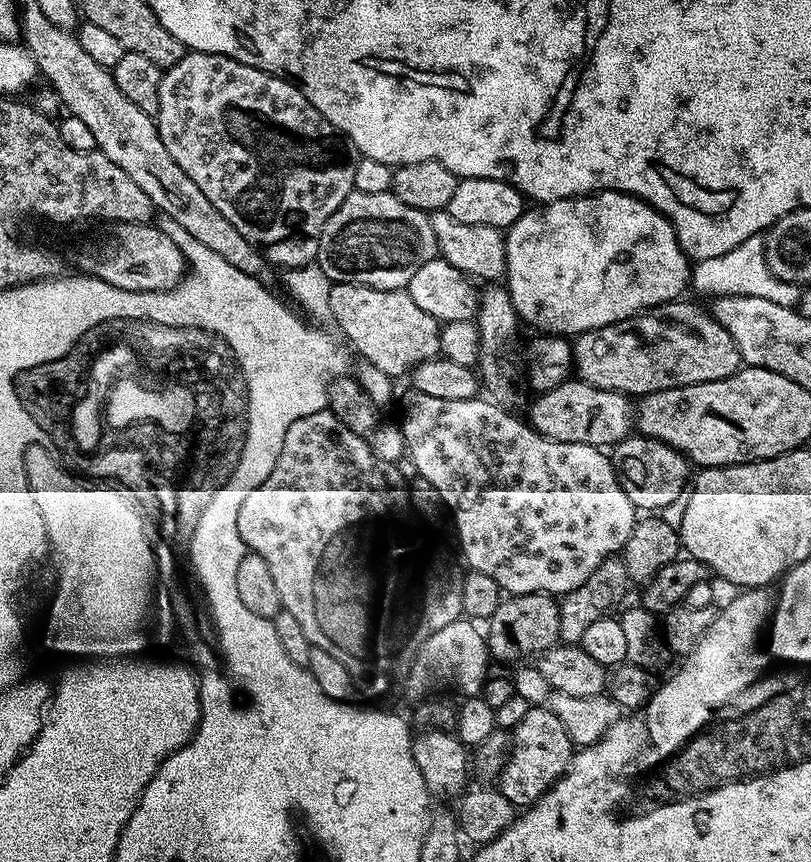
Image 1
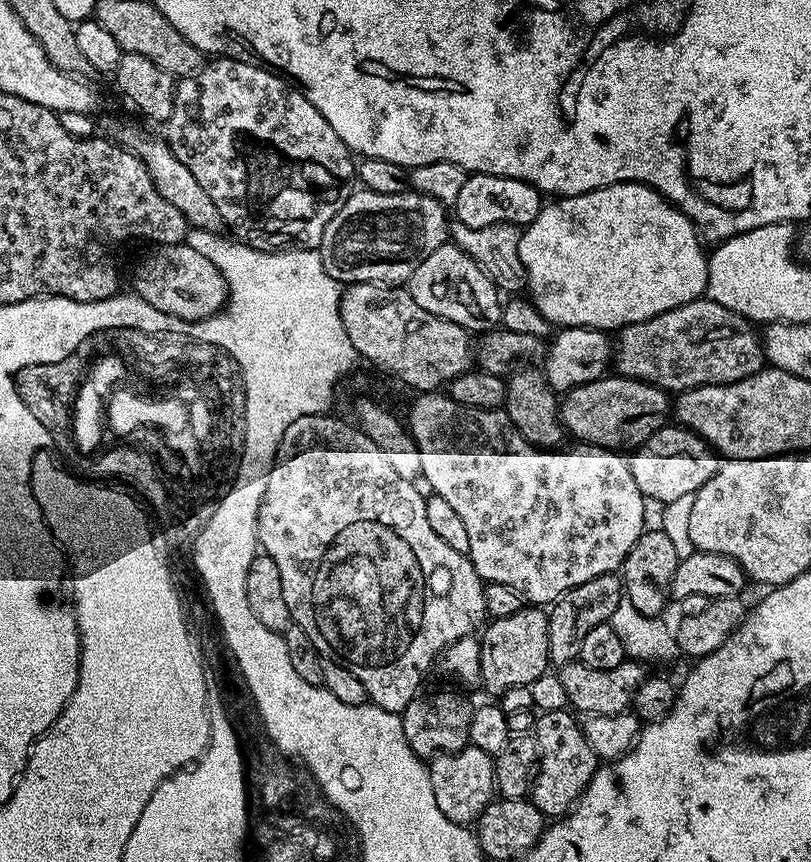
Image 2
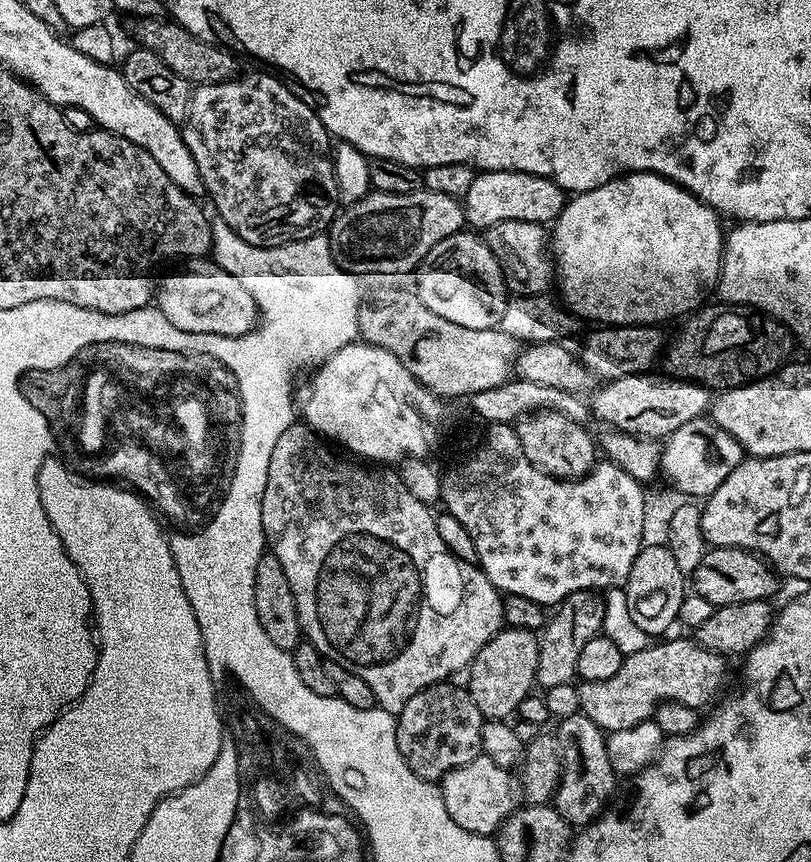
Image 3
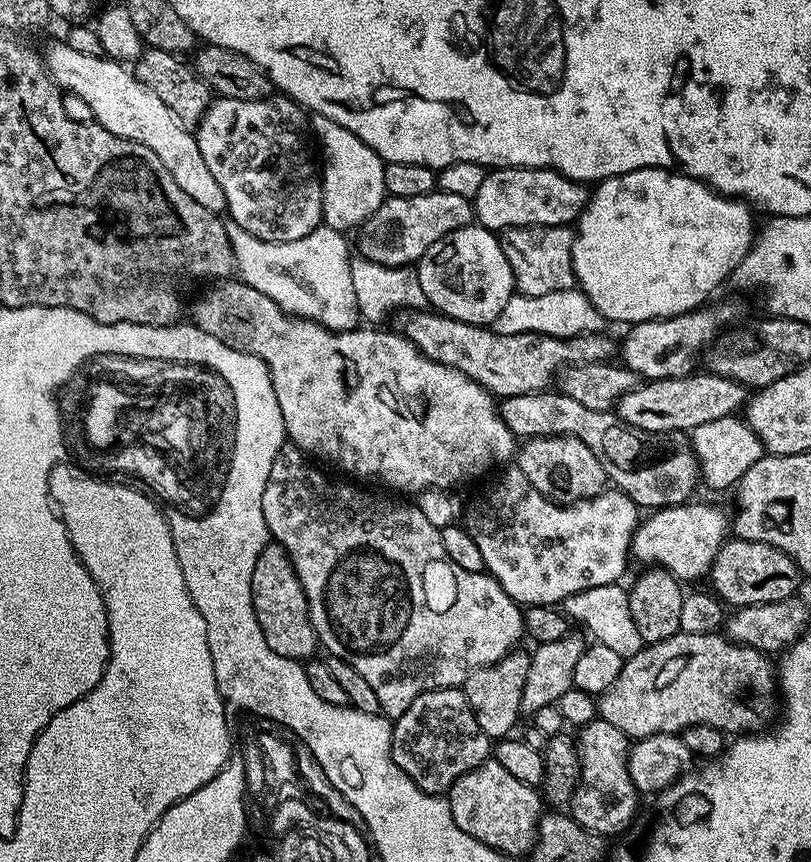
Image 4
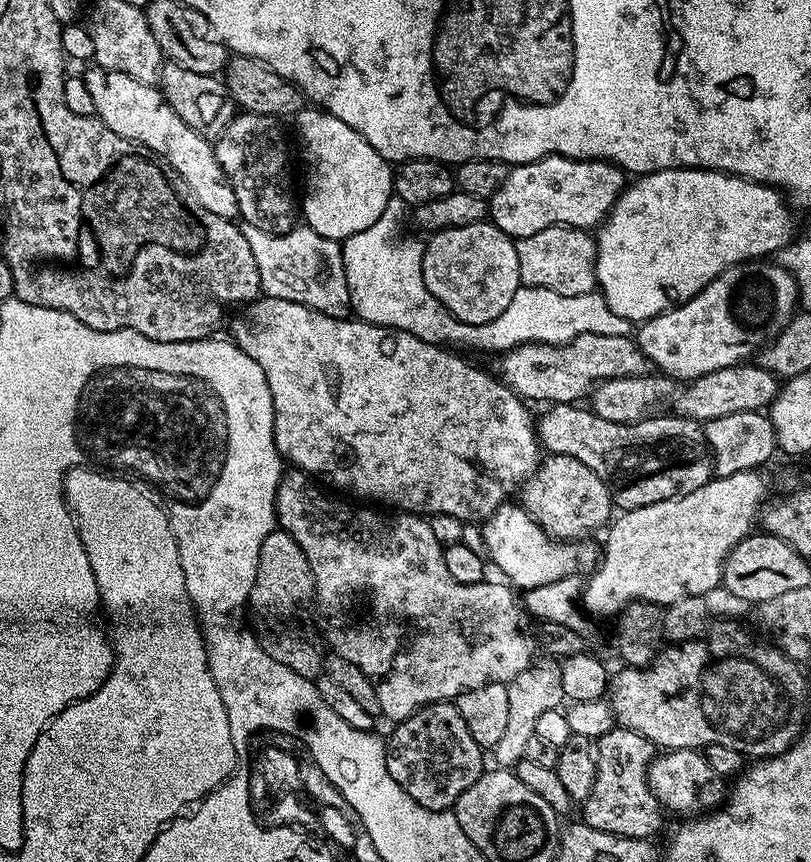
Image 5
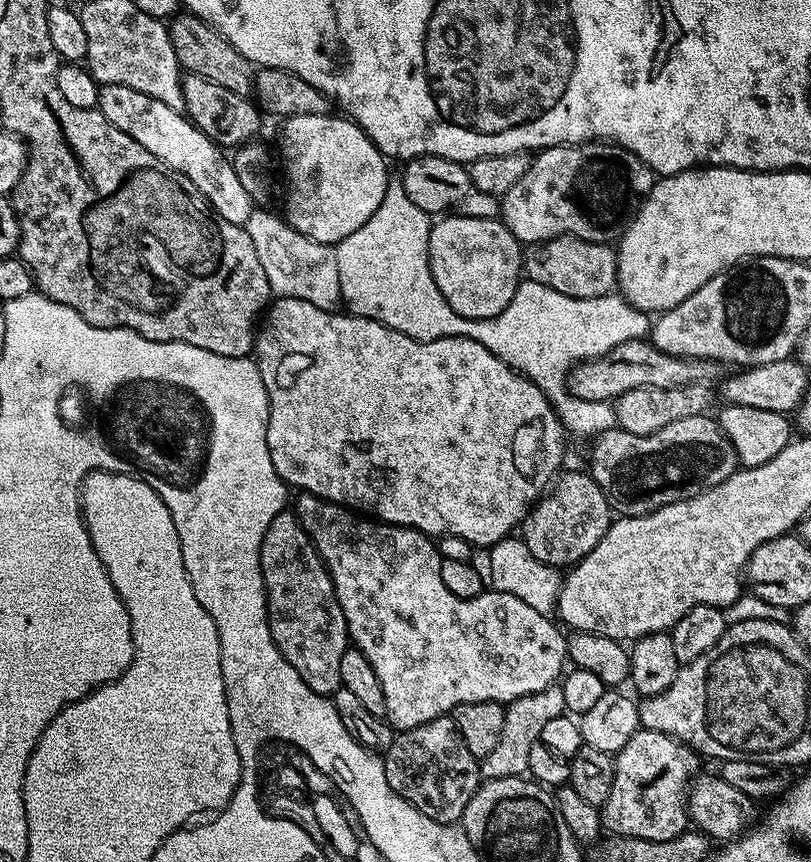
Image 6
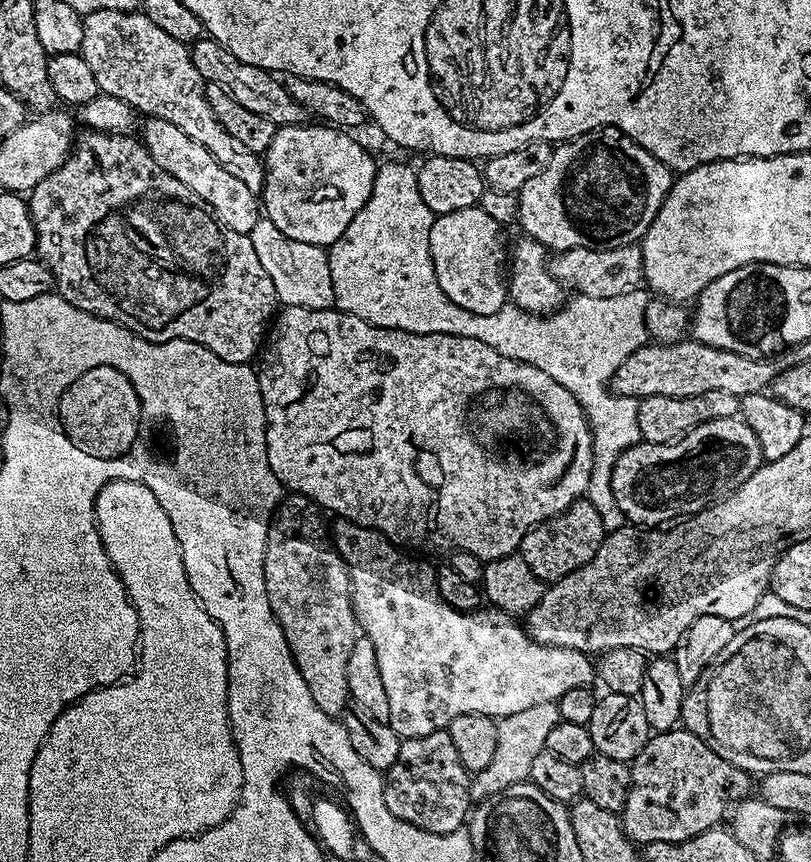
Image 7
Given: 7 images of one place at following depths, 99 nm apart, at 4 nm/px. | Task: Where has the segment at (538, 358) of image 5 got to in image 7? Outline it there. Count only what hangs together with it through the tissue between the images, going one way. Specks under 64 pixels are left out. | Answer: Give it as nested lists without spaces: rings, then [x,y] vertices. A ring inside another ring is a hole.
[[[685,338],[677,344],[643,344],[612,376],[611,391],[619,396],[661,396],[662,398],[690,398],[694,394],[706,394],[710,390],[722,390],[735,396],[763,392],[776,377],[778,364],[775,359],[755,360],[746,354],[734,354],[734,350],[718,350],[702,342]]]

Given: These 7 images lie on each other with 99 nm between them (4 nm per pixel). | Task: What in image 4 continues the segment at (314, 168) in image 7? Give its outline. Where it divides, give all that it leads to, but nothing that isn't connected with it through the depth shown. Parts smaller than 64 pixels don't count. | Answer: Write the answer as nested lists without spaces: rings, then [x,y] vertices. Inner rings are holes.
[[[313,115],[310,120],[310,132],[320,143],[320,152],[324,155],[324,168],[319,169],[318,175],[322,186],[323,223],[335,232],[345,234],[350,230],[359,229],[360,225],[378,210],[378,206],[386,198],[384,190],[385,161],[362,138],[350,134],[346,126],[338,126],[338,122],[330,122],[330,118]]]

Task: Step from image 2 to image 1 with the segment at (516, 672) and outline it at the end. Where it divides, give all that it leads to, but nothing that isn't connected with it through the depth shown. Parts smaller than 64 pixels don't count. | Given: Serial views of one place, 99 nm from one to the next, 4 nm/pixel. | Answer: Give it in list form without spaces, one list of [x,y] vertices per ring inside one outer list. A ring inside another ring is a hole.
[[[546,592],[505,595],[498,610],[494,610],[494,614],[486,622],[486,639],[489,657],[493,661],[505,660],[512,665],[525,658],[535,658],[548,648],[555,648],[561,643],[560,605],[557,597]]]

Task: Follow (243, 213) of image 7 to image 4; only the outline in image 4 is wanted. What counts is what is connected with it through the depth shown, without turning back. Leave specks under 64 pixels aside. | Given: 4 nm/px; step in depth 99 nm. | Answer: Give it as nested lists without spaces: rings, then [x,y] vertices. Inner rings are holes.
[[[66,42],[50,45],[48,49],[43,49],[42,55],[52,81],[65,93],[82,98],[93,110],[95,123],[110,130],[110,134],[118,134],[118,138],[130,138],[154,150],[162,166],[170,170],[174,182],[178,182],[178,186],[182,186],[182,190],[186,190],[198,206],[206,206],[206,210],[217,214],[225,211],[226,194],[222,194],[222,186],[214,182],[214,174],[210,174],[206,167],[193,129],[182,126],[182,122],[174,118],[174,113],[151,90],[146,90],[142,82],[138,82],[131,67],[106,55],[81,54]]]

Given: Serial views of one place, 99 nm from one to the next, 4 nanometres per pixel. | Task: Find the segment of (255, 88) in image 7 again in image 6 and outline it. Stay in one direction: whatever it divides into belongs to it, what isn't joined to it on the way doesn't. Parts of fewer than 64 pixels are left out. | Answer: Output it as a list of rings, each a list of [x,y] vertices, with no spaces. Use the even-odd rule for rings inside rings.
[[[177,14],[172,17],[167,25],[174,53],[184,72],[201,74],[204,78],[210,78],[218,86],[225,86],[233,90],[239,96],[248,96],[254,88],[254,66],[246,57],[234,50],[225,36],[209,28],[204,21],[191,14]]]

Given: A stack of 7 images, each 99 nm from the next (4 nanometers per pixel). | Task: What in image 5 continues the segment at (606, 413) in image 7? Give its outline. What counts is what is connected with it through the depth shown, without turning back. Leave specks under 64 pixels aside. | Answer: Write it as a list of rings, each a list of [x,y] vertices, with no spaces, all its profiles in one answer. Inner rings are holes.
[[[395,198],[389,200],[386,210],[382,210],[382,218],[374,222],[374,226],[366,226],[358,234],[346,238],[342,242],[342,262],[346,270],[346,286],[350,290],[352,299],[351,311],[367,324],[377,324],[383,328],[393,328],[406,334],[414,334],[414,338],[422,338],[422,342],[430,342],[441,346],[456,346],[452,344],[465,344],[468,348],[477,348],[480,352],[496,352],[503,354],[520,344],[565,344],[578,334],[618,334],[619,336],[632,336],[634,332],[633,321],[622,318],[606,306],[606,298],[599,291],[590,294],[567,296],[554,294],[549,288],[526,288],[521,286],[510,298],[510,306],[498,314],[490,322],[481,324],[461,324],[449,308],[442,306],[430,290],[426,290],[426,282],[422,274],[424,261],[425,241],[415,240],[412,236],[403,236],[400,229],[400,219],[406,212],[406,205]]]

